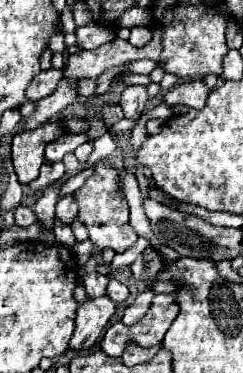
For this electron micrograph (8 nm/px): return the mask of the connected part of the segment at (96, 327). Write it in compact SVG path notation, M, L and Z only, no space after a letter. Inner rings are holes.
M108 297L100 299L86 299L76 309L76 331L70 339L72 349L88 349L92 347L102 335L116 311L116 303Z

